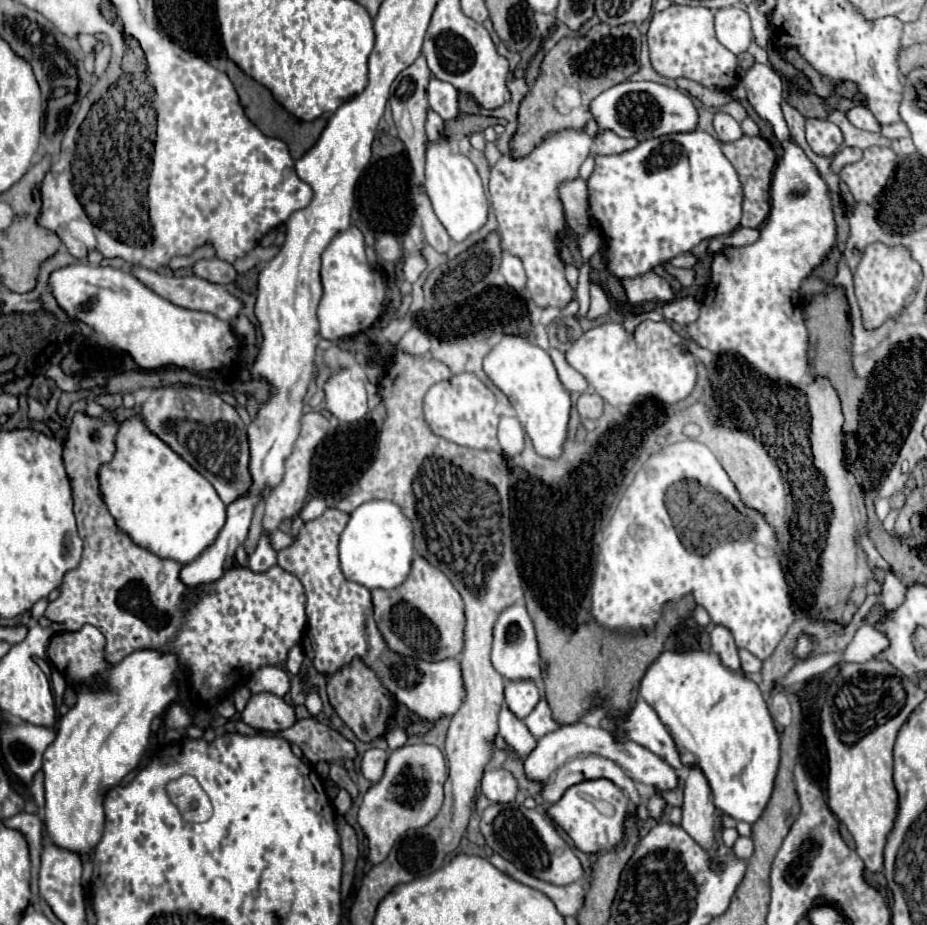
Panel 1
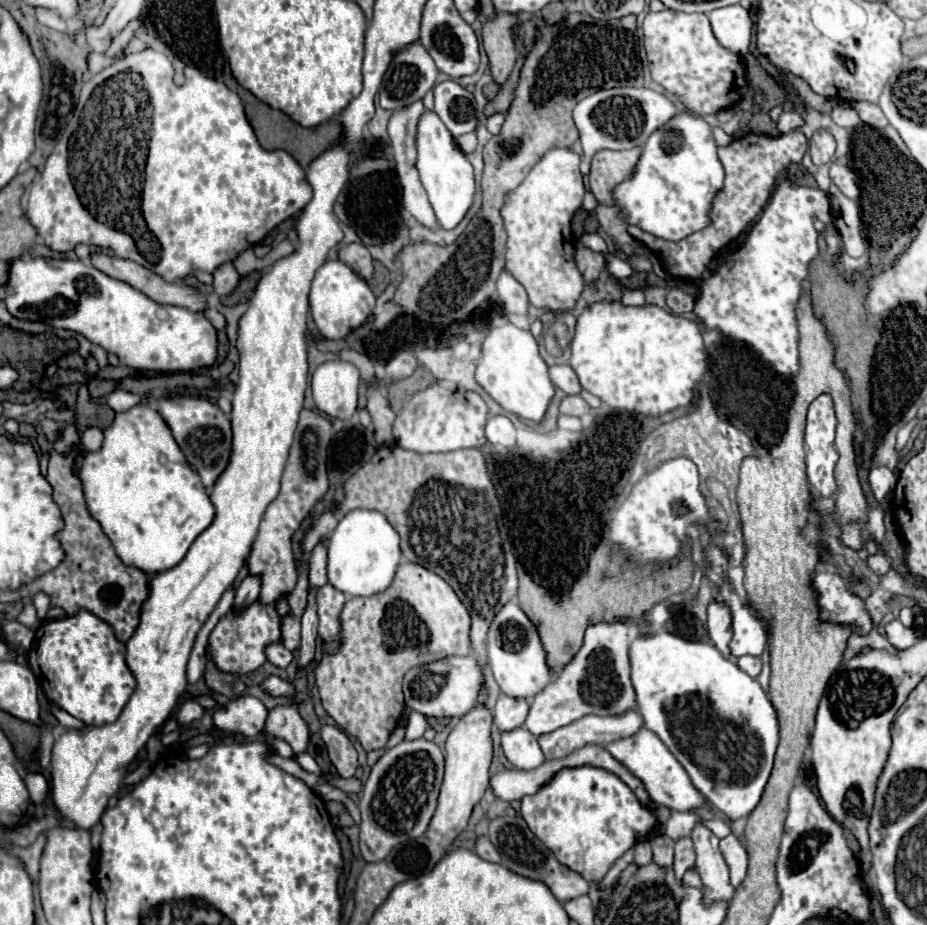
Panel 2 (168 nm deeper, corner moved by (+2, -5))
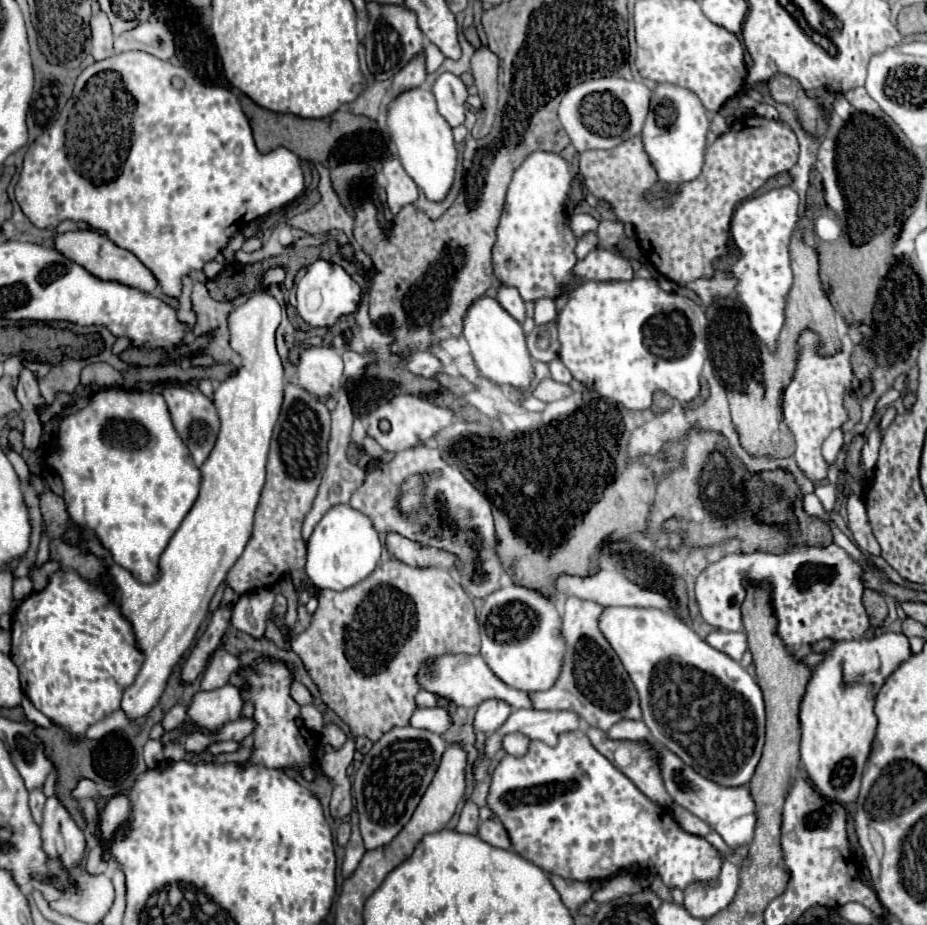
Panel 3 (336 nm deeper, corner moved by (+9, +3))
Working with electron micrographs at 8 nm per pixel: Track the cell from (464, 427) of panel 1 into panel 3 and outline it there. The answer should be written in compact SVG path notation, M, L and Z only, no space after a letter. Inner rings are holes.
M404 394L404 396L394 396L394 398L388 400L386 404L378 406L374 412L370 412L366 434L368 434L370 438L374 438L386 452L400 452L400 450L406 450L406 448L418 446L420 442L430 440L438 430L450 426L454 420L456 420L456 416L454 416L452 410L434 406L432 402L428 402L428 400L424 400L424 398ZM382 418L390 420L390 424L392 424L392 430L390 430L388 434L378 428L378 424L380 424Z

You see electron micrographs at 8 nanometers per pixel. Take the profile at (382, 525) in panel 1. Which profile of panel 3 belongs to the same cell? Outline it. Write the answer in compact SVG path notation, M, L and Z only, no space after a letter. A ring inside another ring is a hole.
M338 504L322 516L314 532L310 534L310 540L306 542L304 572L310 584L320 590L324 588L346 590L374 572L380 560L380 552L382 552L382 542L370 518L350 508L348 504Z

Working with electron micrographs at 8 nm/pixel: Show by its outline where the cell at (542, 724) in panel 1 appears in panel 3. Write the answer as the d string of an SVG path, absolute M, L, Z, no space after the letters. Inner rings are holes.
M570 596L564 604L564 628L566 656L562 664L560 678L546 692L530 694L536 710L572 710L578 712L580 720L588 726L598 726L600 730L610 730L620 720L642 720L642 710L638 702L638 692L626 674L620 658L612 646L604 640L598 630L598 616L602 612L600 604Z

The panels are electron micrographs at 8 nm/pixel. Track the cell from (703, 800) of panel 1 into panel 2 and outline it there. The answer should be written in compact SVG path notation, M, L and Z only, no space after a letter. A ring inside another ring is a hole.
M695 824L691 832L691 840L695 844L697 854L697 872L703 880L703 894L705 902L715 900L731 900L733 886L729 884L729 868L723 860L723 854L719 850L719 838L703 824Z

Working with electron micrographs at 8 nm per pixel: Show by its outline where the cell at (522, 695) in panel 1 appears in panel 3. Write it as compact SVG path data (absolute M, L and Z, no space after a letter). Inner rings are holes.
M486 700L476 710L474 730L490 734L490 732L498 730L506 722L510 712L512 712L512 708L506 702L502 702L502 700Z

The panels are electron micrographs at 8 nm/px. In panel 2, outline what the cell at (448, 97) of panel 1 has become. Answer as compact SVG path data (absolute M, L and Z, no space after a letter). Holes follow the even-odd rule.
M445 80L433 88L433 94L435 112L455 138L475 130L475 98L471 92L453 80Z

